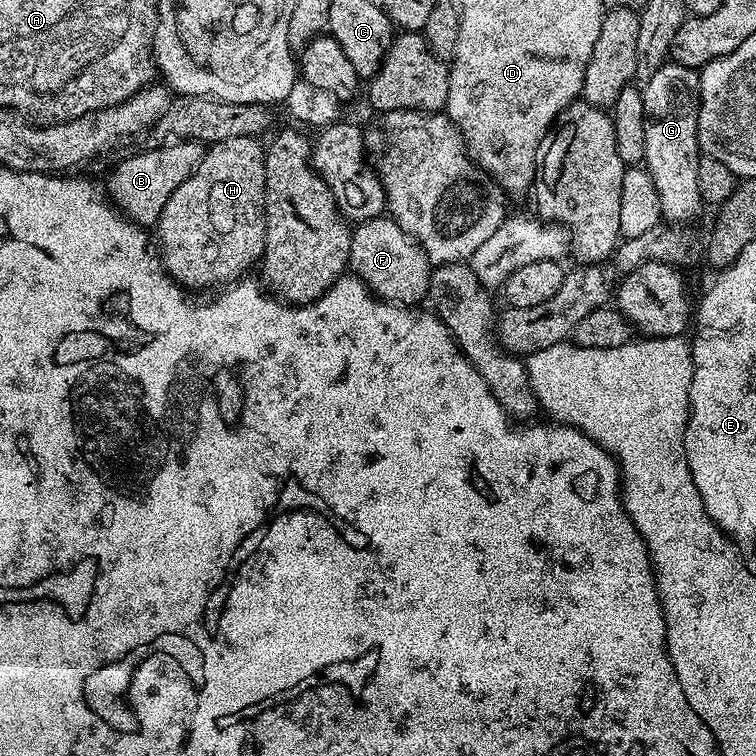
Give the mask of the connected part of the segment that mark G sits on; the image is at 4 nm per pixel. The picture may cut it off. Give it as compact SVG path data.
M671 62L663 64L649 80L643 81L644 113L646 114L646 154L643 167L648 169L650 178L658 190L660 215L668 222L688 222L702 208L698 190L698 162L702 155L698 134L698 110L700 109L700 74L697 69L687 68Z

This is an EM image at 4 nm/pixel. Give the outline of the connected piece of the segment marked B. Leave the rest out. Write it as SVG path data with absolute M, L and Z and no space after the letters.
M183 140L165 148L145 147L144 152L128 156L108 176L106 195L127 219L141 226L155 225L162 214L162 206L170 202L170 194L194 174L198 162L202 162L206 148L195 140Z

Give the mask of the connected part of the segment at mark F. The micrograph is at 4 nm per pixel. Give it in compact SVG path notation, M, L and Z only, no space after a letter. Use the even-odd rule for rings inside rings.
M387 214L361 220L352 228L348 262L351 271L367 284L368 291L382 300L416 306L427 297L434 265L416 239Z

